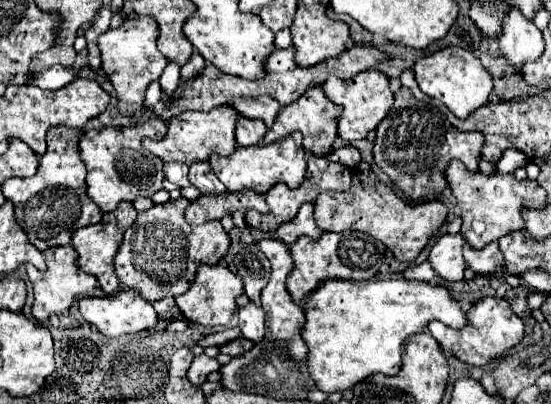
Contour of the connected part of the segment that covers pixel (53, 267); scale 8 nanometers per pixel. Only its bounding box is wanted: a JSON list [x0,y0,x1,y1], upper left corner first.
[25,244,97,322]

